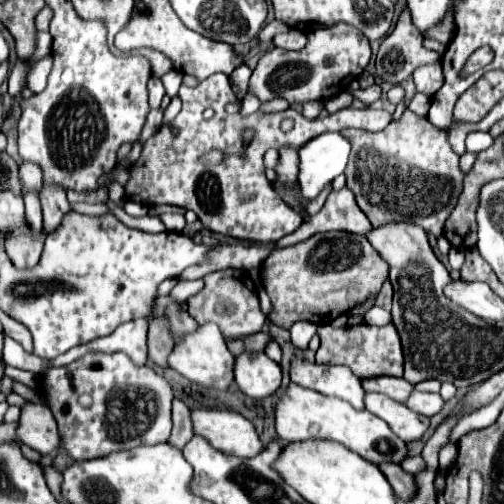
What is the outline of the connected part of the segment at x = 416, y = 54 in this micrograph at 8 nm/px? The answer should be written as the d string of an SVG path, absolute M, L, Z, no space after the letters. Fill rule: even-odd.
M408 9L400 15L396 29L382 41L376 57L376 75L390 83L398 85L408 79L420 65L436 63L440 55L422 47L422 37L414 29Z

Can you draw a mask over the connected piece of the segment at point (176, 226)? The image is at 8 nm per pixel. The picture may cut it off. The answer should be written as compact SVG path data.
M164 213L164 215L160 215L160 219L168 231L182 231L186 227L185 218L182 215L176 215L176 213Z

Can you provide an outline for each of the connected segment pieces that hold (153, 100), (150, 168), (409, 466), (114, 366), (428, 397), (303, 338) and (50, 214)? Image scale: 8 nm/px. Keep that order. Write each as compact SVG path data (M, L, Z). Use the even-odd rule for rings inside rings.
M152 77L152 79L148 81L148 101L150 101L150 107L152 107L152 109L158 109L164 95L166 95L166 91L164 91L162 81L160 81L158 77Z
M224 73L210 75L208 79L200 81L198 87L180 85L178 97L182 99L182 111L172 121L172 127L178 129L178 133L174 135L172 131L158 131L144 143L142 155L130 167L132 177L124 187L128 199L146 203L148 207L166 203L192 209L206 229L254 243L276 243L280 237L296 231L302 225L302 215L282 201L282 197L274 191L274 185L264 175L262 159L268 149L290 147L298 151L304 143L308 143L308 139L314 139L326 131L342 131L348 127L382 131L390 123L390 113L376 109L342 109L334 115L318 117L314 121L306 119L294 109L270 115L252 113L250 117L228 115L224 105L236 101L236 97L232 93L228 75ZM206 107L214 109L212 119L202 117ZM284 119L294 121L290 131L280 129ZM246 129L252 129L254 137L246 145L246 157L240 157ZM208 149L222 149L226 153L226 161L218 167L200 165L198 159Z
M408 457L406 461L402 461L402 469L408 473L420 473L426 469L426 461L422 457Z
M88 353L86 357L58 369L50 369L46 375L42 375L42 391L50 403L50 409L58 421L58 433L60 433L60 447L68 451L68 455L74 461L88 461L106 457L116 451L124 451L138 445L156 445L156 443L168 443L170 431L172 431L172 389L168 381L158 375L150 367L136 367L124 353ZM138 395L150 401L154 405L152 421L148 425L148 407L146 411L138 411Z
M414 391L410 395L410 399L406 401L406 407L410 407L416 413L432 417L432 415L436 415L436 413L442 411L444 403L446 401L438 393L420 393L420 391Z
M298 321L289 329L290 338L295 347L304 351L312 335L316 335L316 324L308 321Z
M44 185L40 191L40 201L42 201L42 211L44 211L44 231L54 233L62 225L64 215L72 211L66 199L66 191L62 187Z

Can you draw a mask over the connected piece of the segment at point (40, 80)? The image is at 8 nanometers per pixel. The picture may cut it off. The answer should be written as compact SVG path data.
M52 55L44 57L42 61L36 63L36 67L32 69L30 73L30 79L28 79L28 89L34 91L34 93L40 93L46 89L46 83L48 83L48 75L52 71L52 65L54 65L54 59Z

